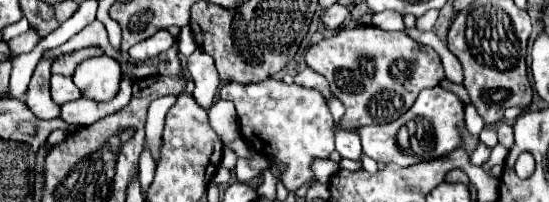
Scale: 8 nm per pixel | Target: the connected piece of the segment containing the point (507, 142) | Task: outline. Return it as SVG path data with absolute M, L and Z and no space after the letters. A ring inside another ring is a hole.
M507 122L497 124L497 136L499 136L499 144L503 144L505 148L513 146L513 128Z

